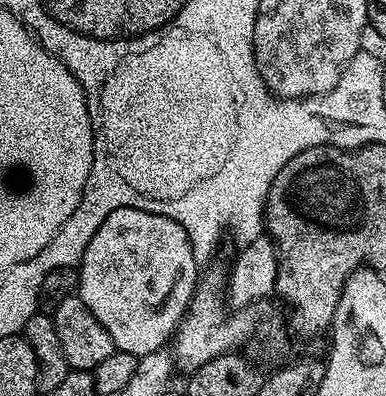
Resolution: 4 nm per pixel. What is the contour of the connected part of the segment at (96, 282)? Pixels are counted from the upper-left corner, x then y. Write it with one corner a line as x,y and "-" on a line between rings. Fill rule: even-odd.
136,208
113,210
89,238
77,267
78,296
93,310
93,318
105,326
116,349
138,357
168,347
201,276
183,227
173,218

